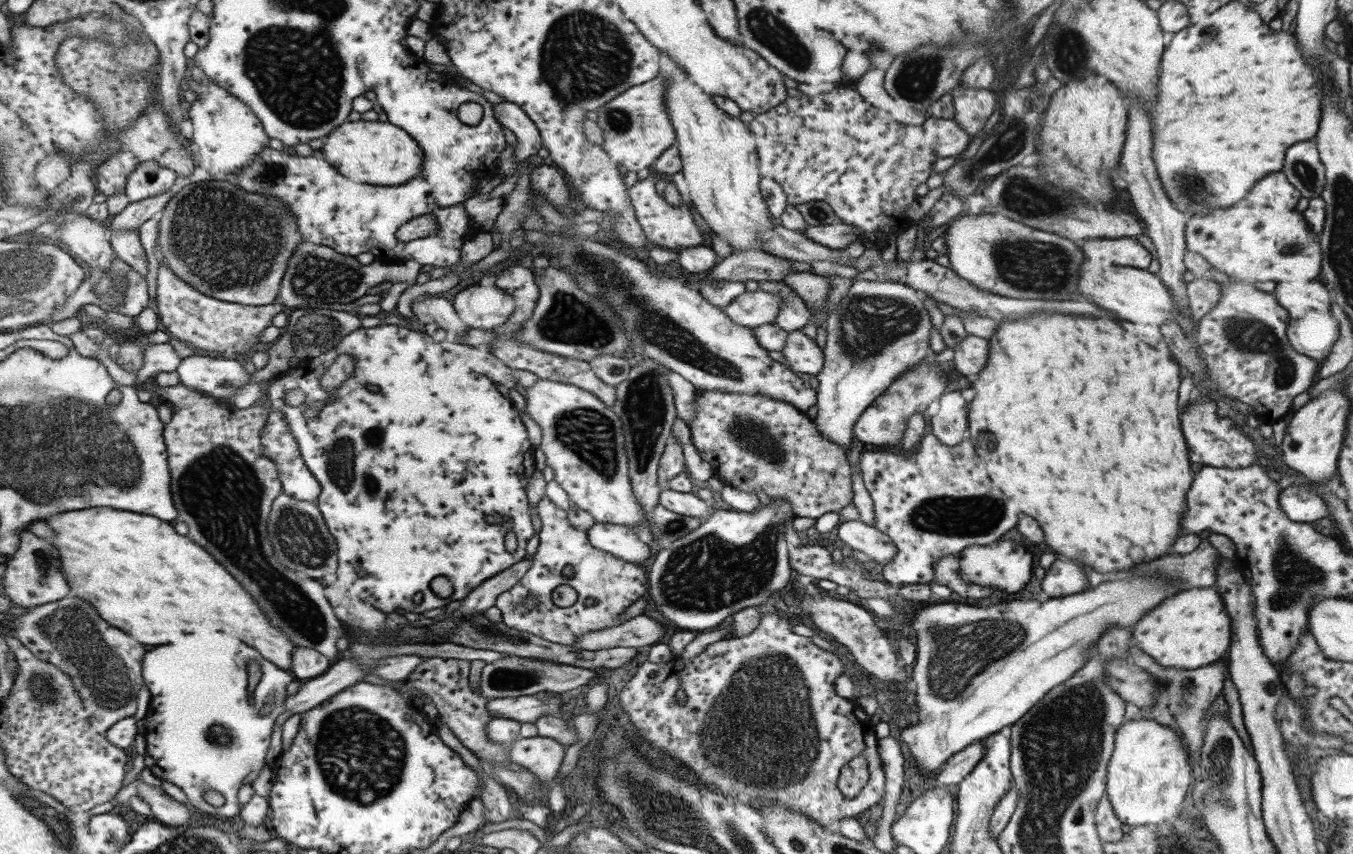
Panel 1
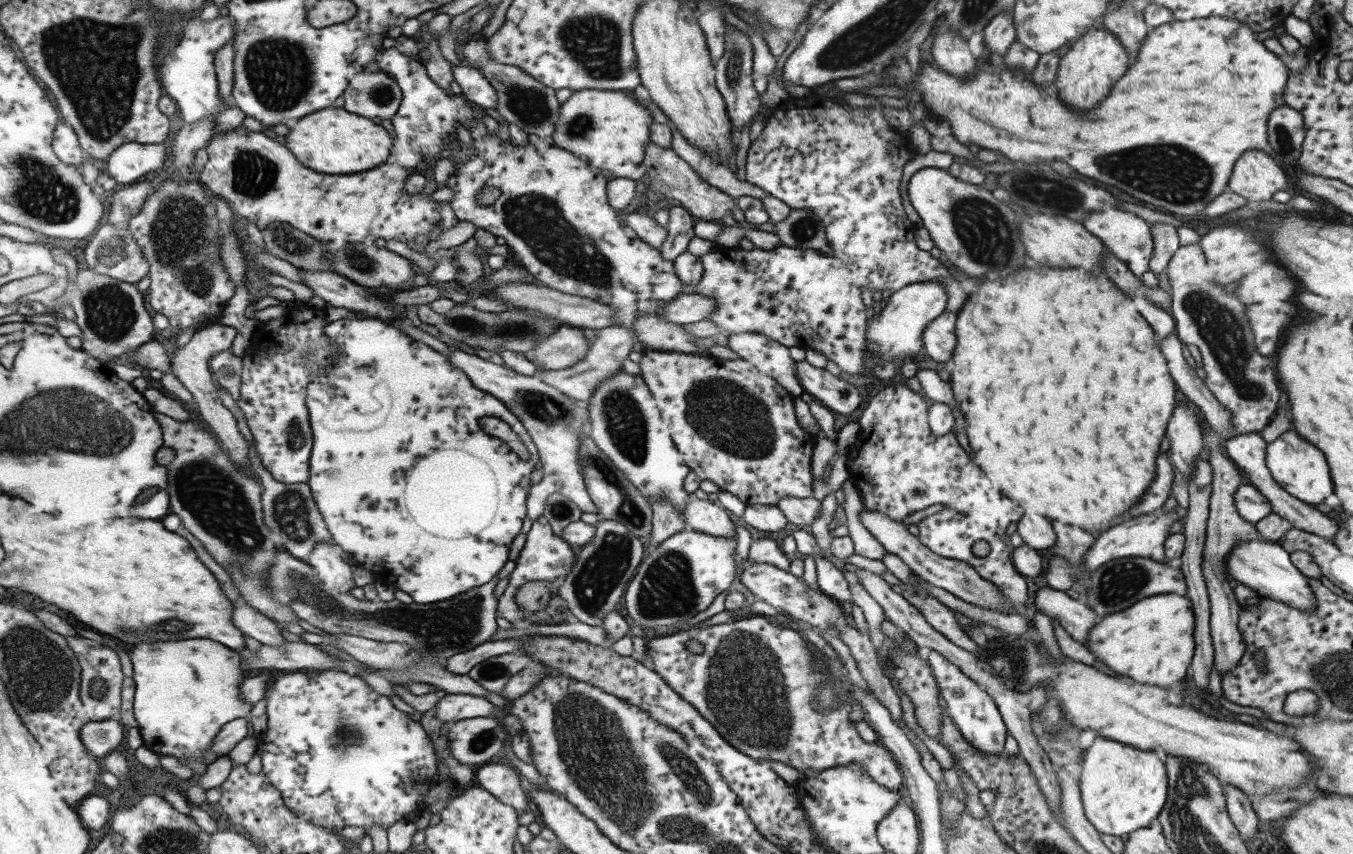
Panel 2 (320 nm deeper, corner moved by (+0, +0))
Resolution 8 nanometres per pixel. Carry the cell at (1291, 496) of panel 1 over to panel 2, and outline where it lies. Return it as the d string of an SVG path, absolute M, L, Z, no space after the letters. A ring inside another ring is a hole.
M1243 484L1234 492L1234 507L1245 522L1256 523L1270 512L1269 503L1255 487Z

